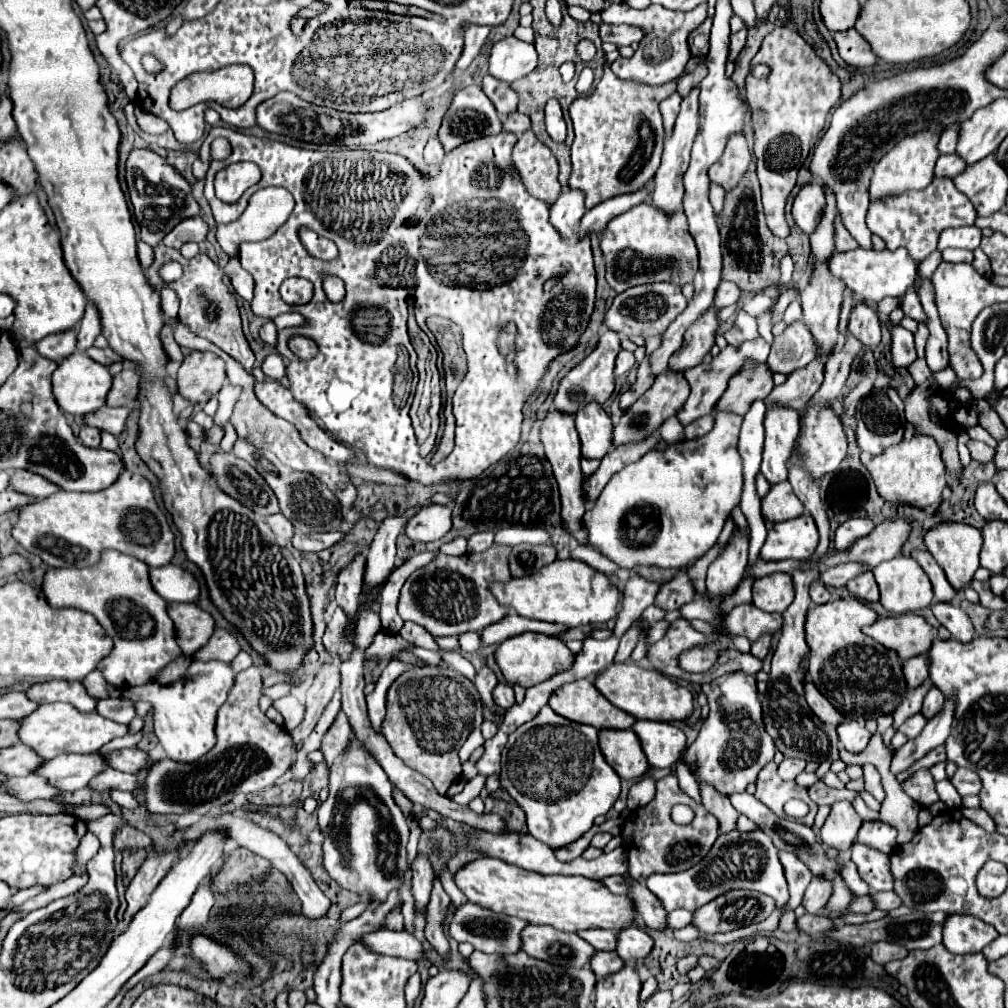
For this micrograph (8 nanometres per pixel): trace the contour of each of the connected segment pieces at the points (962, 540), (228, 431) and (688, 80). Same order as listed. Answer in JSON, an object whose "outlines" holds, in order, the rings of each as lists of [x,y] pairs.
{"outlines":[[[[945,522],[927,532],[925,546],[933,554],[937,564],[943,568],[951,586],[955,586],[955,590],[963,590],[973,580],[973,574],[979,568],[979,550],[983,546],[983,536],[973,526],[967,526],[961,522]]],[[[227,422],[225,426],[223,426],[223,432],[225,432],[225,436],[223,436],[223,440],[221,440],[221,450],[225,450],[225,452],[231,452],[233,450],[233,444],[235,444],[235,440],[237,440],[237,432],[235,432],[235,428]]],[[[699,62],[693,70],[685,72],[685,74],[677,80],[677,92],[679,92],[681,96],[687,96],[689,90],[691,90],[697,82],[701,82],[701,78],[703,78],[705,74],[707,74],[707,66],[705,66],[703,62]]]]}

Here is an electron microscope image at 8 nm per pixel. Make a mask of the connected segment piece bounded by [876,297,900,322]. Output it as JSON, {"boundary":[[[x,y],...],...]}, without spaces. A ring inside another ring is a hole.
{"boundary":[[[887,297],[877,303],[876,311],[881,322],[884,322],[894,307],[896,308],[899,305],[899,300],[900,298]]]}

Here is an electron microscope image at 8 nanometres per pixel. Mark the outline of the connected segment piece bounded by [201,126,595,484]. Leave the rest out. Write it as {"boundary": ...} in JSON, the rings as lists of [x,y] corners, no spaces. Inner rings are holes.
{"boundary":[[[215,126],[215,128],[213,128],[213,130],[211,130],[211,132],[209,132],[209,134],[207,134],[207,138],[205,138],[205,140],[203,140],[203,146],[201,146],[201,160],[211,160],[211,166],[209,166],[209,170],[207,170],[207,175],[206,175],[206,178],[205,178],[205,182],[204,182],[204,195],[205,195],[205,198],[207,198],[207,200],[209,200],[209,204],[211,204],[211,208],[213,208],[213,216],[215,216],[215,222],[233,222],[233,221],[234,221],[234,220],[236,220],[236,218],[239,218],[239,216],[241,216],[241,214],[242,214],[242,213],[243,213],[243,212],[244,212],[244,210],[245,210],[245,209],[246,209],[246,207],[247,207],[247,205],[248,205],[248,202],[249,202],[249,198],[250,198],[250,197],[251,197],[251,196],[252,196],[252,195],[253,195],[253,192],[257,192],[257,190],[259,190],[259,188],[265,188],[265,186],[283,186],[283,188],[287,188],[287,190],[289,190],[289,192],[291,192],[291,194],[293,194],[293,198],[295,198],[295,210],[293,210],[293,214],[291,214],[291,216],[289,216],[289,220],[287,220],[287,222],[285,222],[285,226],[281,226],[281,228],[279,228],[279,230],[277,230],[277,234],[273,234],[273,236],[271,236],[271,238],[267,238],[267,240],[263,240],[263,242],[249,242],[249,244],[247,244],[247,242],[245,242],[245,244],[241,244],[241,248],[239,248],[239,260],[241,260],[241,266],[243,266],[243,268],[245,268],[245,270],[247,270],[247,272],[249,272],[249,274],[251,274],[251,276],[253,276],[253,278],[255,278],[255,298],[253,298],[253,302],[251,302],[251,308],[253,308],[253,314],[257,314],[257,316],[263,316],[263,318],[275,318],[275,316],[279,316],[279,314],[283,314],[283,312],[299,312],[299,314],[301,314],[301,316],[303,316],[303,318],[305,318],[305,324],[303,324],[303,326],[299,326],[299,328],[285,328],[285,330],[279,330],[279,336],[277,336],[277,344],[275,344],[275,350],[277,350],[277,352],[279,352],[279,354],[281,354],[281,356],[283,356],[283,358],[285,358],[285,364],[287,364],[287,378],[289,378],[289,386],[291,386],[291,394],[293,394],[293,396],[295,396],[295,398],[297,398],[297,402],[299,402],[299,404],[305,404],[305,406],[311,406],[311,410],[309,410],[309,412],[313,412],[313,414],[311,414],[311,416],[315,416],[315,418],[321,418],[321,422],[323,422],[323,424],[325,424],[325,430],[327,430],[327,432],[331,432],[331,434],[333,434],[333,436],[335,436],[335,438],[337,438],[337,440],[339,440],[339,442],[343,442],[343,444],[347,444],[347,446],[351,446],[351,448],[355,448],[355,450],[361,450],[361,452],[365,452],[365,456],[367,456],[367,462],[369,462],[369,464],[373,464],[373,466],[377,466],[377,468],[391,468],[391,470],[395,470],[395,472],[399,472],[399,474],[401,474],[401,476],[403,476],[403,478],[407,478],[407,480],[409,480],[409,482],[419,482],[419,484],[435,484],[435,482],[441,482],[441,480],[449,480],[449,478],[451,478],[451,480],[459,480],[459,478],[475,478],[475,476],[479,476],[479,474],[481,474],[481,472],[483,472],[483,470],[487,470],[487,466],[491,466],[491,464],[495,464],[495,462],[497,462],[497,460],[499,460],[499,458],[501,458],[501,456],[505,456],[505,454],[507,454],[507,452],[509,452],[509,450],[513,450],[513,448],[515,448],[515,444],[517,444],[517,442],[519,442],[519,436],[521,436],[521,422],[523,422],[523,412],[521,412],[521,410],[523,410],[523,406],[525,406],[525,402],[527,402],[527,396],[529,396],[529,394],[531,394],[531,392],[533,392],[533,390],[535,390],[535,386],[537,386],[537,382],[539,382],[539,380],[541,380],[541,376],[543,376],[543,374],[545,374],[545,370],[547,370],[547,364],[549,364],[549,362],[551,362],[551,360],[553,360],[553,358],[555,358],[555,356],[557,356],[557,354],[561,354],[561,352],[565,352],[565,350],[569,350],[569,348],[573,348],[573,346],[575,346],[575,344],[577,344],[577,340],[579,340],[579,336],[581,336],[581,334],[583,334],[583,330],[585,330],[585,328],[587,328],[587,322],[589,322],[589,318],[591,318],[591,312],[593,312],[593,306],[595,306],[595,268],[593,268],[593,254],[591,254],[591,246],[589,246],[589,238],[585,238],[585,240],[583,240],[583,242],[577,242],[577,244],[573,244],[573,246],[571,246],[571,244],[567,244],[567,242],[565,242],[565,240],[563,240],[563,238],[561,238],[561,236],[559,236],[559,232],[557,232],[557,230],[555,230],[555,228],[553,228],[553,226],[551,226],[551,224],[549,224],[549,208],[547,208],[547,204],[545,204],[545,202],[541,202],[541,200],[537,200],[537,198],[533,198],[533,196],[531,196],[531,194],[529,194],[529,192],[527,192],[527,190],[525,190],[525,186],[523,186],[523,184],[521,184],[521,178],[519,178],[519,174],[517,174],[517,172],[515,172],[515,168],[513,168],[513,162],[511,162],[511,150],[513,150],[513,146],[515,146],[515,142],[517,142],[517,136],[515,136],[515,134],[511,134],[511,132],[499,132],[499,134],[495,134],[495,136],[483,136],[483,138],[477,138],[477,140],[471,140],[471,142],[465,142],[465,144],[461,144],[461,146],[459,146],[459,148],[455,148],[455,150],[453,150],[453,152],[449,152],[449,154],[447,154],[447,156],[445,156],[445,160],[443,160],[443,162],[441,162],[441,174],[439,174],[439,175],[438,175],[438,176],[437,176],[437,182],[433,182],[433,184],[431,184],[431,188],[429,188],[429,191],[426,191],[426,187],[425,187],[425,186],[426,186],[426,180],[425,180],[425,179],[424,179],[424,177],[423,177],[423,175],[422,175],[422,174],[421,174],[421,173],[420,173],[420,172],[419,172],[419,171],[418,171],[418,170],[417,170],[417,169],[416,169],[416,168],[414,168],[414,166],[412,166],[412,165],[411,165],[411,163],[410,163],[410,162],[409,162],[409,161],[408,161],[408,160],[407,160],[407,159],[406,159],[406,158],[404,158],[404,157],[402,157],[402,156],[399,156],[399,155],[396,155],[396,154],[391,154],[391,153],[376,153],[376,154],[375,154],[375,155],[376,155],[376,156],[374,156],[374,159],[375,159],[375,162],[377,162],[377,161],[380,161],[380,162],[383,162],[383,163],[385,163],[385,168],[383,168],[383,174],[385,174],[385,176],[393,176],[393,171],[394,171],[394,173],[397,173],[397,174],[398,174],[398,175],[402,175],[402,176],[403,176],[403,180],[404,180],[404,182],[383,182],[383,180],[379,180],[379,182],[371,182],[371,174],[369,174],[369,182],[367,182],[367,170],[365,170],[365,168],[363,168],[363,166],[355,166],[355,168],[353,168],[353,166],[351,166],[351,172],[353,172],[353,178],[355,178],[355,180],[345,180],[345,182],[327,182],[327,180],[333,180],[333,178],[343,178],[343,176],[339,176],[339,174],[341,174],[341,172],[343,172],[343,170],[339,170],[339,164],[343,164],[343,166],[345,166],[345,164],[365,164],[365,162],[367,162],[367,158],[365,158],[365,152],[361,152],[361,150],[349,150],[349,148],[341,148],[341,150],[329,150],[329,152],[327,152],[327,154],[329,154],[329,156],[327,156],[327,154],[325,154],[325,152],[315,152],[315,150],[301,150],[301,148],[295,148],[295,146],[287,146],[287,144],[281,144],[281,142],[271,142],[271,140],[265,140],[265,138],[255,138],[255,136],[243,136],[243,134],[239,134],[239,132],[235,132],[235,130],[231,130],[231,128],[223,128],[223,126]],[[219,136],[221,136],[221,138],[227,138],[227,140],[229,140],[229,144],[231,144],[231,148],[233,148],[233,152],[231,152],[231,156],[229,156],[229,158],[225,158],[225,160],[211,160],[211,142],[213,142],[213,140],[215,140],[215,138],[219,138]],[[233,162],[255,162],[255,164],[257,164],[257,166],[259,166],[259,168],[261,168],[261,172],[263,172],[263,176],[261,176],[261,180],[259,180],[259,184],[255,184],[255,186],[251,186],[251,188],[249,188],[249,190],[247,190],[247,192],[245,192],[245,193],[244,193],[244,194],[243,194],[243,195],[242,195],[242,197],[241,197],[241,198],[240,198],[240,199],[239,199],[239,202],[235,202],[235,204],[225,204],[225,202],[221,202],[221,200],[219,200],[219,198],[217,198],[217,196],[215,196],[215,192],[214,192],[214,178],[215,178],[215,176],[216,176],[216,174],[217,174],[217,172],[219,172],[219,170],[221,170],[221,168],[225,168],[225,166],[229,166],[229,164],[233,164]],[[315,162],[321,162],[321,174],[315,174],[315,176],[313,176],[313,178],[311,178],[311,180],[307,180],[307,174],[311,174],[311,166],[315,166]],[[427,194],[430,194],[430,196],[431,196],[431,208],[429,208],[429,214],[427,214],[427,216],[421,216],[421,218],[415,218],[415,214],[417,214],[417,208],[419,208],[419,205],[420,205],[420,202],[421,202],[421,200],[422,200],[422,199],[423,199],[423,198],[424,198],[424,197],[425,197],[425,196],[426,196],[426,195],[427,195]],[[301,226],[309,226],[309,228],[311,228],[311,230],[317,230],[317,234],[321,234],[321,236],[325,236],[325,238],[329,238],[329,240],[335,240],[335,244],[337,244],[337,248],[339,248],[339,258],[337,258],[337,260],[333,260],[333,262],[323,262],[323,260],[315,260],[315,258],[311,258],[311,256],[309,256],[309,254],[307,254],[307,250],[303,250],[303,246],[301,246],[301,242],[299,242],[299,236],[297,236],[297,230],[299,230],[299,228],[301,228]],[[555,272],[567,272],[567,276],[565,276],[565,278],[563,278],[563,280],[561,280],[561,284],[559,284],[559,286],[555,286],[555,288],[551,288],[551,290],[550,290],[550,292],[549,292],[549,290],[548,290],[548,291],[546,291],[546,290],[545,290],[545,289],[544,289],[544,284],[545,284],[545,283],[546,283],[546,282],[547,282],[547,281],[546,281],[546,280],[548,280],[548,279],[549,279],[549,278],[551,278],[551,277],[552,277],[552,276],[553,276],[553,274],[555,274]],[[291,276],[303,276],[303,278],[309,278],[309,280],[311,280],[311,282],[313,282],[313,286],[315,286],[315,296],[313,296],[313,300],[311,300],[311,302],[309,302],[309,304],[305,304],[305,306],[291,306],[291,304],[287,304],[287,302],[283,302],[283,298],[281,298],[281,294],[279,294],[279,286],[281,286],[281,282],[283,282],[283,280],[285,280],[285,278],[291,278]],[[325,276],[339,276],[339,278],[341,278],[341,280],[343,280],[343,282],[345,282],[345,290],[347,290],[347,294],[345,294],[345,298],[343,298],[343,300],[341,300],[341,302],[331,302],[331,300],[327,300],[327,296],[325,296],[325,292],[323,292],[323,278],[325,278]],[[407,294],[411,294],[411,298],[415,298],[415,318],[417,318],[417,322],[419,322],[419,326],[421,326],[421,328],[423,328],[423,330],[425,330],[425,332],[427,332],[427,334],[429,334],[429,330],[427,330],[427,326],[425,326],[425,320],[427,320],[427,318],[429,318],[429,316],[445,316],[445,317],[446,317],[446,318],[449,318],[449,320],[451,320],[451,322],[455,322],[455,324],[457,324],[457,326],[459,326],[459,328],[461,328],[461,334],[463,334],[463,348],[465,348],[465,354],[467,354],[467,366],[469,366],[469,372],[467,372],[467,376],[465,376],[465,378],[463,378],[463,382],[461,382],[461,384],[459,384],[459,388],[457,388],[457,392],[455,392],[455,396],[453,396],[453,414],[455,414],[455,420],[457,420],[457,434],[455,434],[455,448],[453,448],[453,452],[451,452],[451,454],[449,454],[449,456],[447,456],[447,458],[445,458],[445,460],[443,460],[443,462],[439,462],[439,464],[437,464],[437,466],[429,466],[429,464],[427,464],[427,462],[425,462],[425,460],[423,460],[423,458],[421,458],[421,456],[419,456],[419,446],[417,446],[417,440],[415,440],[415,434],[413,434],[413,426],[411,426],[411,418],[409,418],[409,412],[401,412],[401,408],[397,408],[397,406],[395,406],[395,404],[391,404],[391,406],[383,406],[383,380],[393,380],[393,368],[395,368],[395,362],[397,362],[397,357],[398,357],[398,352],[397,352],[397,351],[398,351],[398,346],[399,346],[399,345],[402,345],[402,342],[403,342],[403,330],[398,330],[398,329],[397,329],[397,328],[395,328],[395,326],[399,326],[399,322],[403,322],[403,324],[405,324],[405,322],[407,322]],[[383,300],[387,300],[387,304],[389,304],[389,306],[387,306],[387,308],[391,308],[391,310],[389,310],[389,312],[385,312],[385,308],[383,308]],[[361,310],[373,310],[373,312],[375,312],[375,316],[357,316],[357,312],[361,312]],[[507,322],[514,322],[514,323],[515,323],[515,325],[516,325],[516,327],[517,327],[517,338],[515,338],[515,342],[517,342],[517,354],[515,354],[515,358],[513,358],[513,362],[515,362],[515,366],[517,366],[517,368],[519,368],[519,374],[517,374],[517,378],[521,378],[521,380],[523,380],[523,382],[525,382],[525,384],[517,384],[517,380],[513,380],[513,378],[509,378],[509,374],[507,374],[507,370],[505,370],[505,362],[507,362],[507,360],[505,360],[505,358],[503,358],[503,356],[501,356],[501,354],[499,354],[499,348],[497,348],[497,344],[495,344],[495,338],[497,338],[497,336],[499,336],[499,332],[501,332],[501,328],[503,328],[503,326],[505,326],[505,324],[507,324]],[[291,334],[303,334],[303,336],[309,336],[309,338],[313,338],[313,340],[315,340],[315,342],[317,342],[317,344],[319,344],[319,346],[321,346],[321,348],[323,348],[323,354],[319,354],[319,356],[315,356],[315,358],[311,358],[311,360],[299,360],[299,358],[297,358],[297,356],[295,356],[295,354],[293,354],[293,352],[289,352],[289,348],[287,348],[287,338],[289,338],[289,336],[291,336]]]}

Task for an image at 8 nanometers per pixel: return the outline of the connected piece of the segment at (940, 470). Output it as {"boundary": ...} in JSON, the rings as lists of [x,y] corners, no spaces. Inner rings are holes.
{"boundary":[[[915,434],[911,440],[903,440],[897,446],[887,448],[883,454],[875,456],[867,470],[871,472],[877,492],[893,504],[909,504],[917,508],[927,508],[941,502],[941,494],[947,486],[947,468],[941,458],[941,450],[931,436]]]}

